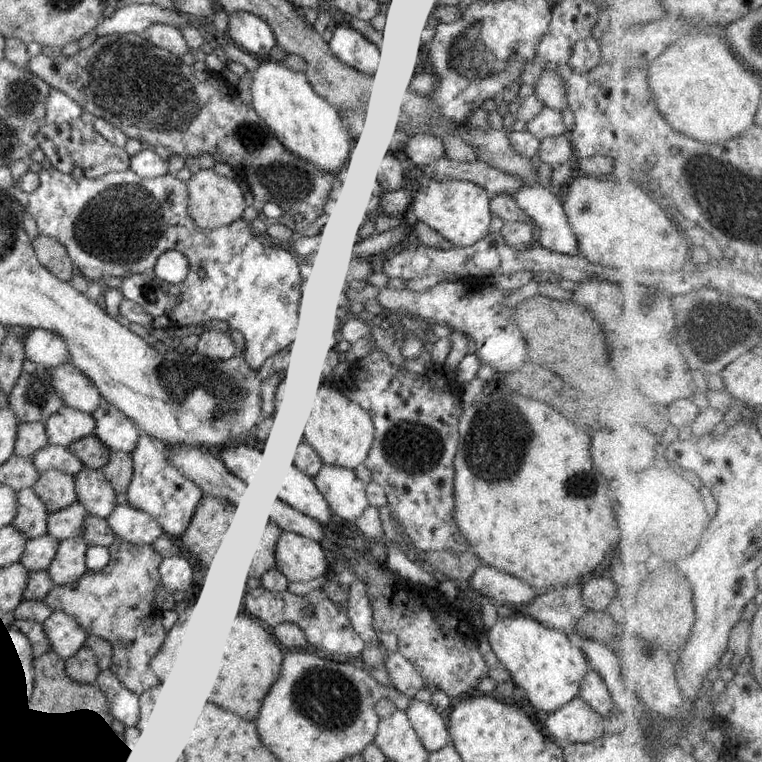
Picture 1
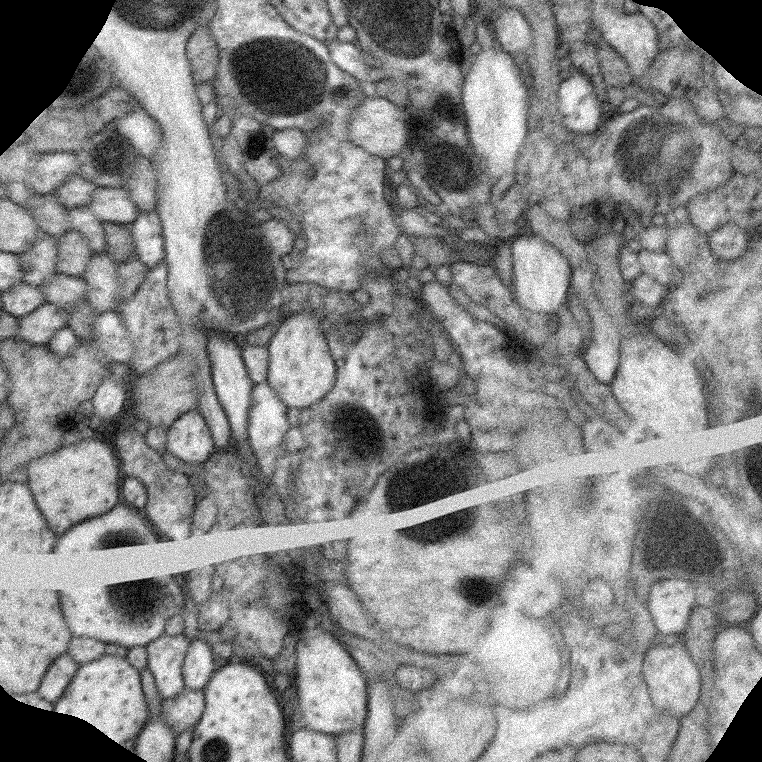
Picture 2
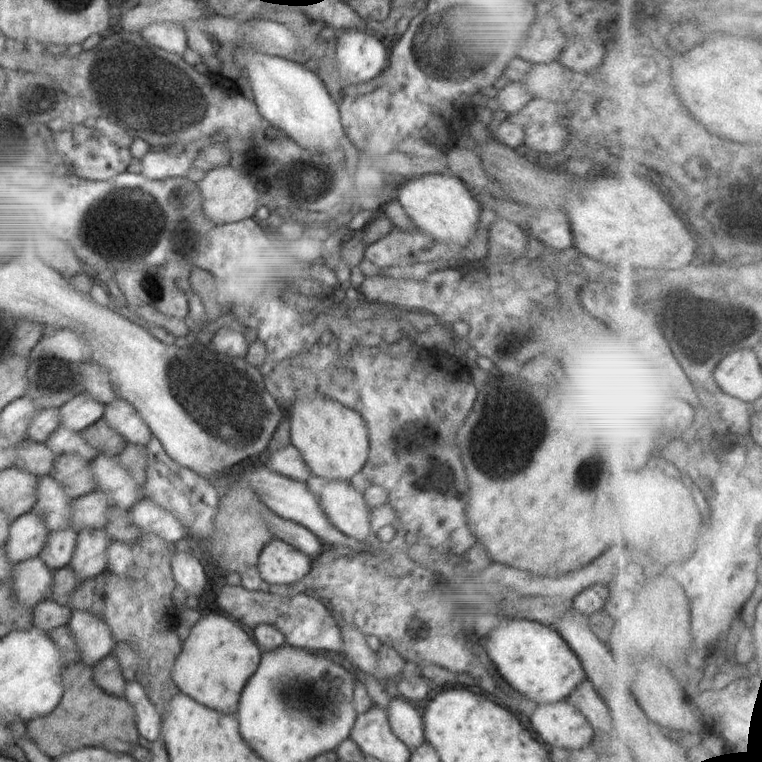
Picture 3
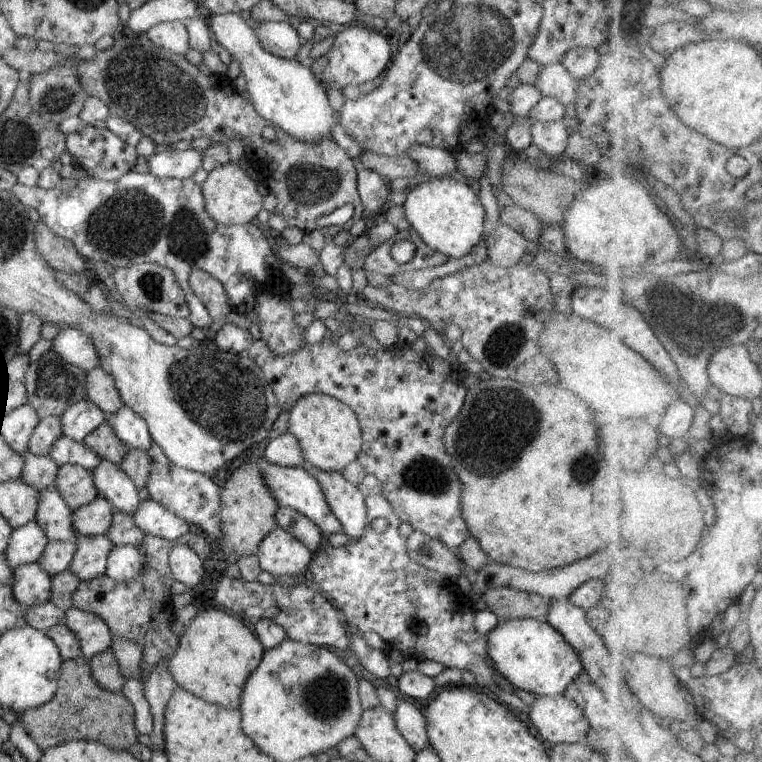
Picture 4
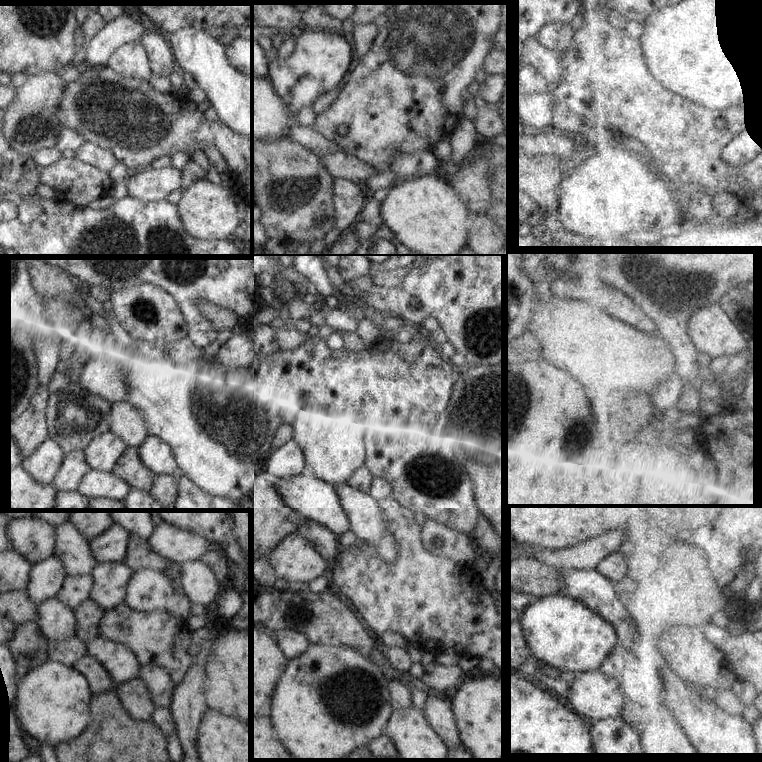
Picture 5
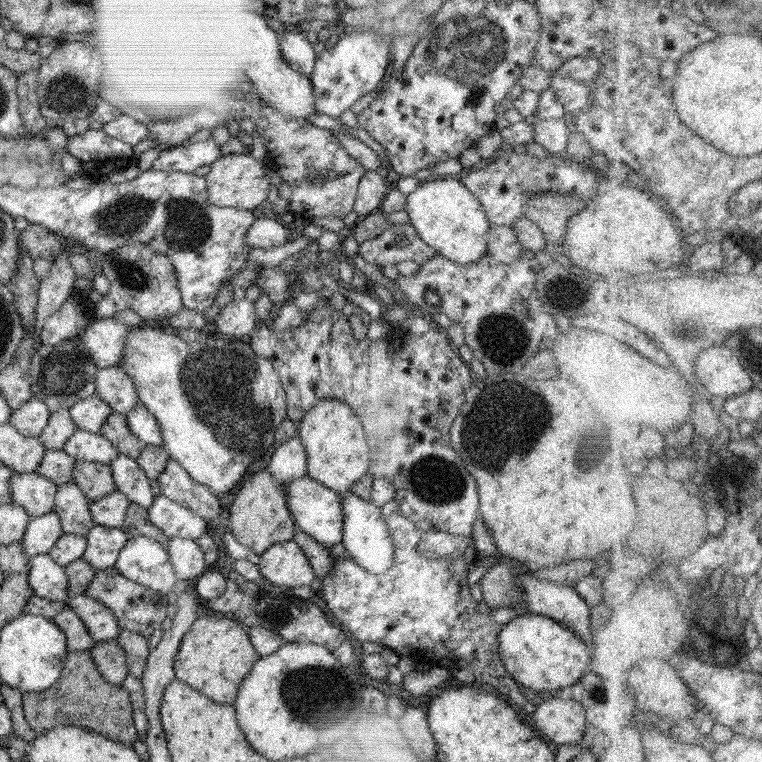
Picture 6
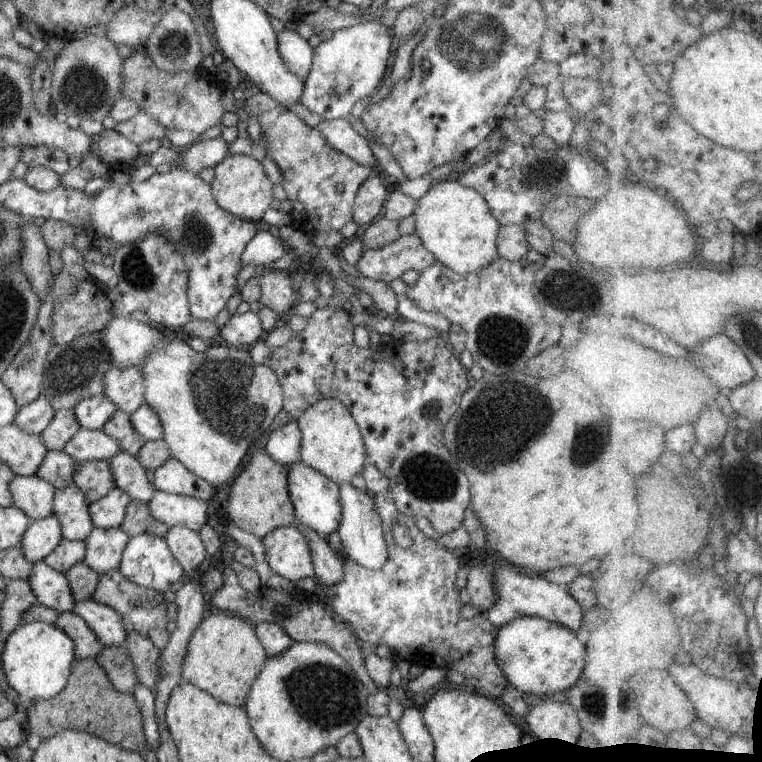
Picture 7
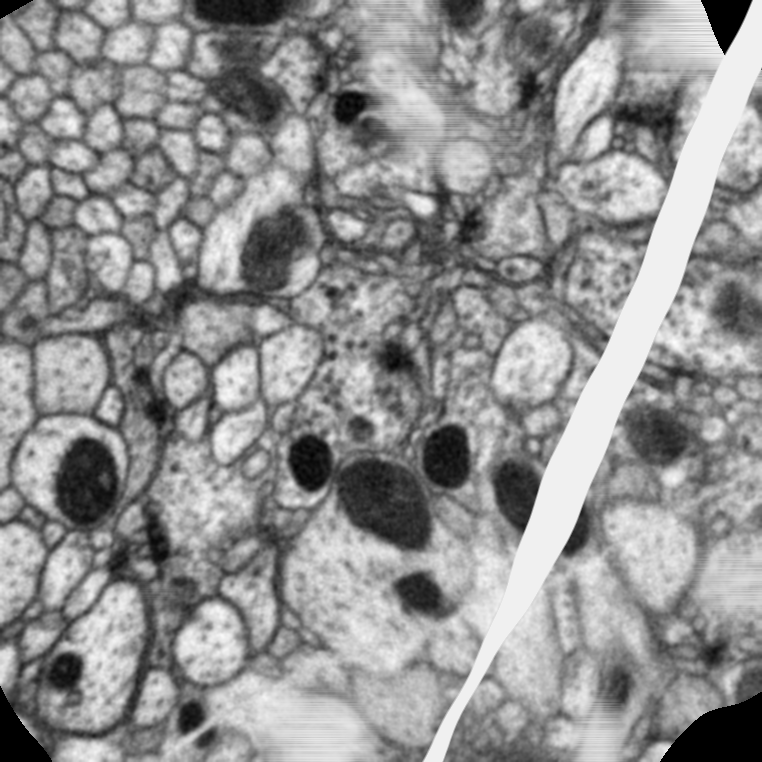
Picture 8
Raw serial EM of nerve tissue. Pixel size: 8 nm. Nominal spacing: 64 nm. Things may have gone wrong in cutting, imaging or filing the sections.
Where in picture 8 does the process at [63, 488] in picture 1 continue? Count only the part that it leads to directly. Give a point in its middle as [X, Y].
[153, 172]

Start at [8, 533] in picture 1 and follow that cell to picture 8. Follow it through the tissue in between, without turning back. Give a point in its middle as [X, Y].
[77, 158]

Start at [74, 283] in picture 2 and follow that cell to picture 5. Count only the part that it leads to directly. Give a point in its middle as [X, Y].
[110, 547]

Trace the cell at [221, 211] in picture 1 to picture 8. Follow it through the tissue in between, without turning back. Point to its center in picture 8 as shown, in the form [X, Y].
[464, 164]

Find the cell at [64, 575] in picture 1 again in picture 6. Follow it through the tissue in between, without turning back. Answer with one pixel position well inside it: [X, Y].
[104, 544]

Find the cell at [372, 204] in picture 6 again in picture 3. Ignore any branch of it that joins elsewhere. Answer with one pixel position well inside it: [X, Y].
[368, 179]

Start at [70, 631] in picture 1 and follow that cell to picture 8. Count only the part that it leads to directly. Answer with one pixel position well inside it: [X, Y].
[38, 252]

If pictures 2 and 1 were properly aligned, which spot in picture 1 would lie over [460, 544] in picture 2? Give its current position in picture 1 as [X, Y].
[542, 452]

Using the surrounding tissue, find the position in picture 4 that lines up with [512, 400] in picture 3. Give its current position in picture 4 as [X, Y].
[501, 402]

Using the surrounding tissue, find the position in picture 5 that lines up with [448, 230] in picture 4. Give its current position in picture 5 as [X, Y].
[426, 227]

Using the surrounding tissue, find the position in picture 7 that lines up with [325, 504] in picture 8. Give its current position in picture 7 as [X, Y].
[475, 484]

